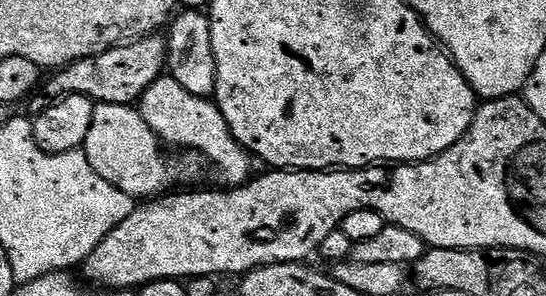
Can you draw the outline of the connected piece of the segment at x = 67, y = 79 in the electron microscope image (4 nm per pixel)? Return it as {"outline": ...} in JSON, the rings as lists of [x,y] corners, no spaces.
{"outline":[[[151,34],[140,40],[132,40],[117,48],[109,48],[98,56],[89,56],[67,64],[53,73],[50,81],[47,79],[46,96],[35,95],[29,101],[31,113],[43,112],[49,104],[63,96],[88,96],[99,104],[129,104],[141,101],[142,93],[163,75],[166,68],[166,38],[162,34]]]}

